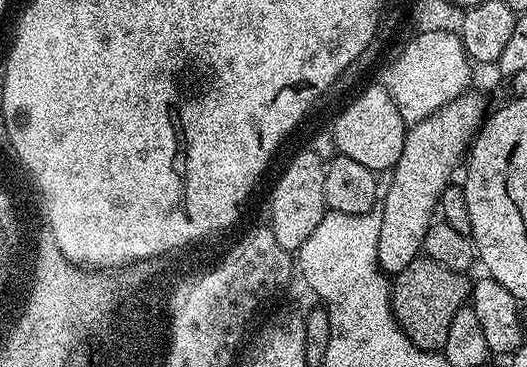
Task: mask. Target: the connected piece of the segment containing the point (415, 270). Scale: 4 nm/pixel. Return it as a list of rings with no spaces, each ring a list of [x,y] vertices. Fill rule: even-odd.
[[[427,256],[415,258],[405,271],[394,274],[391,286],[391,309],[395,312],[401,331],[411,342],[422,349],[442,350],[445,335],[449,335],[449,323],[453,315],[464,308],[469,301],[469,281],[464,274],[449,271],[441,263],[431,261]]]

